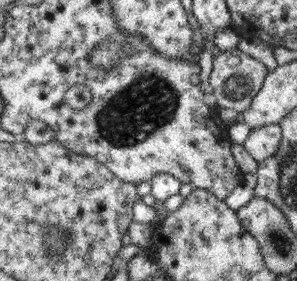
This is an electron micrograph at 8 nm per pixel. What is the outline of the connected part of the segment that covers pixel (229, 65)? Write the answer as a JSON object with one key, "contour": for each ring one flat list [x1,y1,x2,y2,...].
{"contour":[[236,47,220,51,215,58,212,58,212,67,208,76,209,87,212,89,211,98,215,100,216,106,233,109,239,115,249,107,251,99,261,88,267,72,266,67,260,61,239,51]]}

